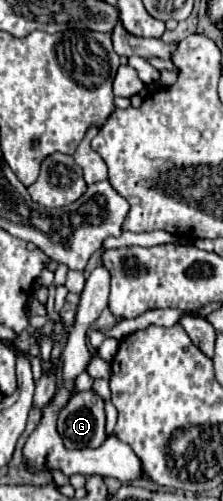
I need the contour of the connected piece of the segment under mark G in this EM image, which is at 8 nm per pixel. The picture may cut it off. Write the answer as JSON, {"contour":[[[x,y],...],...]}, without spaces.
{"contour":[[[95,391],[77,393],[59,413],[57,431],[67,449],[99,447],[107,439],[103,399]]]}

